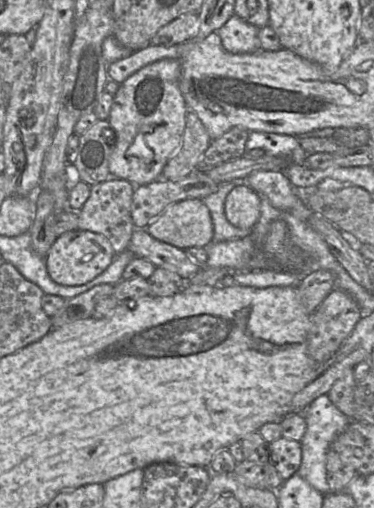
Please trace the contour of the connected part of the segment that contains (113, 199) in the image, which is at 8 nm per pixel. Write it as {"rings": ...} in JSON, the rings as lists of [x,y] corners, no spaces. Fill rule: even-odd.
{"rings":[[[109,176],[101,183],[91,186],[90,196],[78,211],[79,230],[88,230],[104,235],[111,243],[116,255],[127,250],[135,226],[131,217],[131,205],[135,186],[123,179]]]}

